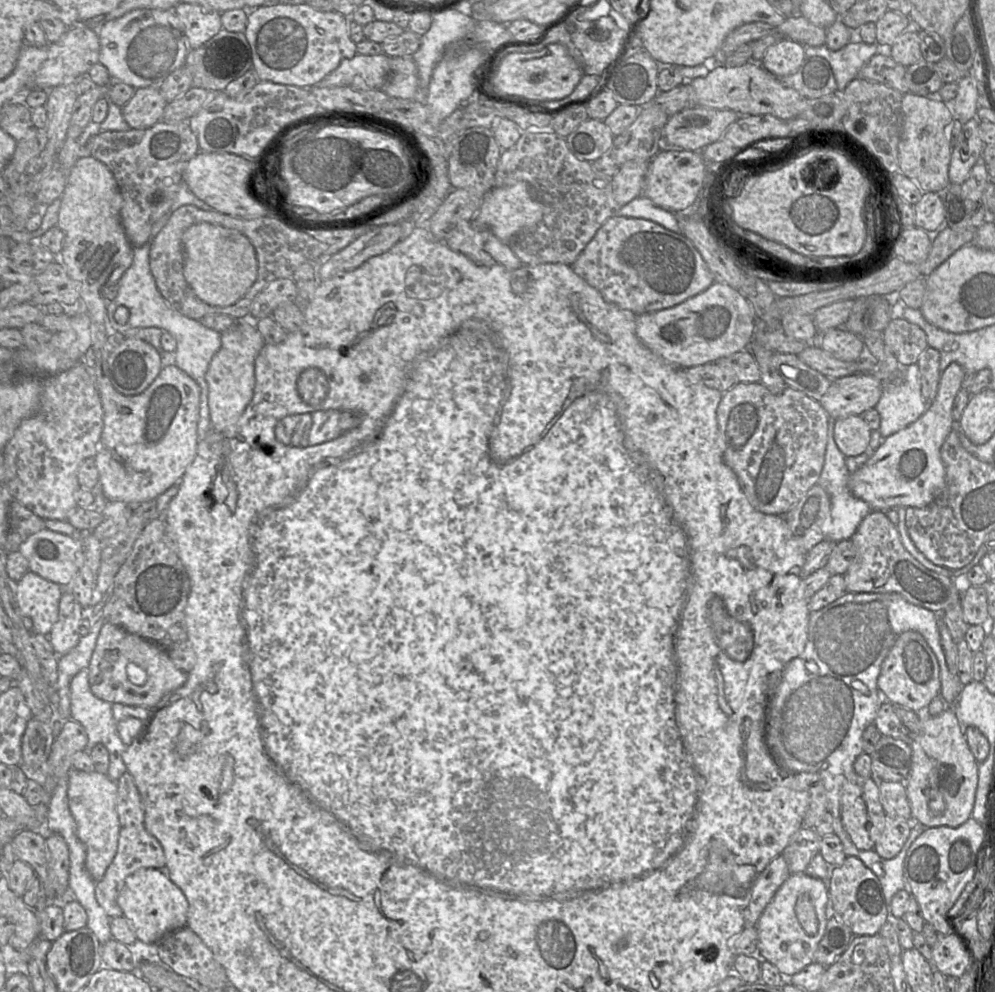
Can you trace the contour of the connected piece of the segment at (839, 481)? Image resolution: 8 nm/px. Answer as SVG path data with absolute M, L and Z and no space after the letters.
M829 417L828 422L828 442L825 453L824 466L818 480L818 484L827 492L831 500L830 518L826 524L826 537L834 543L851 539L862 520L870 514L873 509L863 500L854 496L848 486L850 473L846 466L846 457L838 449L834 440L835 420Z

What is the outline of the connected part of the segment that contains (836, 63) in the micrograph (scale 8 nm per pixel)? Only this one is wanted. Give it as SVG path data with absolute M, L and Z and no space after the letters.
M862 41L849 42L840 50L833 51L826 44L818 47L805 47L806 58L820 56L826 59L833 71L839 92L858 76L860 70L879 51L879 45Z

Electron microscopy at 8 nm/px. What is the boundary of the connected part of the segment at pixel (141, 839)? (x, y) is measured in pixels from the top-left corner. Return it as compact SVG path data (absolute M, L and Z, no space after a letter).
M128 771L118 780L117 813L120 823L117 853L103 878L96 882L95 886L96 900L110 919L123 916L122 909L118 905L118 897L128 876L144 868L164 870L166 865L162 845L145 828L141 795L133 776Z

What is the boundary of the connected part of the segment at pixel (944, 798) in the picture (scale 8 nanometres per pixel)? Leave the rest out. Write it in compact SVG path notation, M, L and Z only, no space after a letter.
M947 708L937 716L922 714L919 730L910 732L911 768L906 787L911 820L928 827L958 827L972 814L979 778L979 763L974 758L964 727L955 711Z

